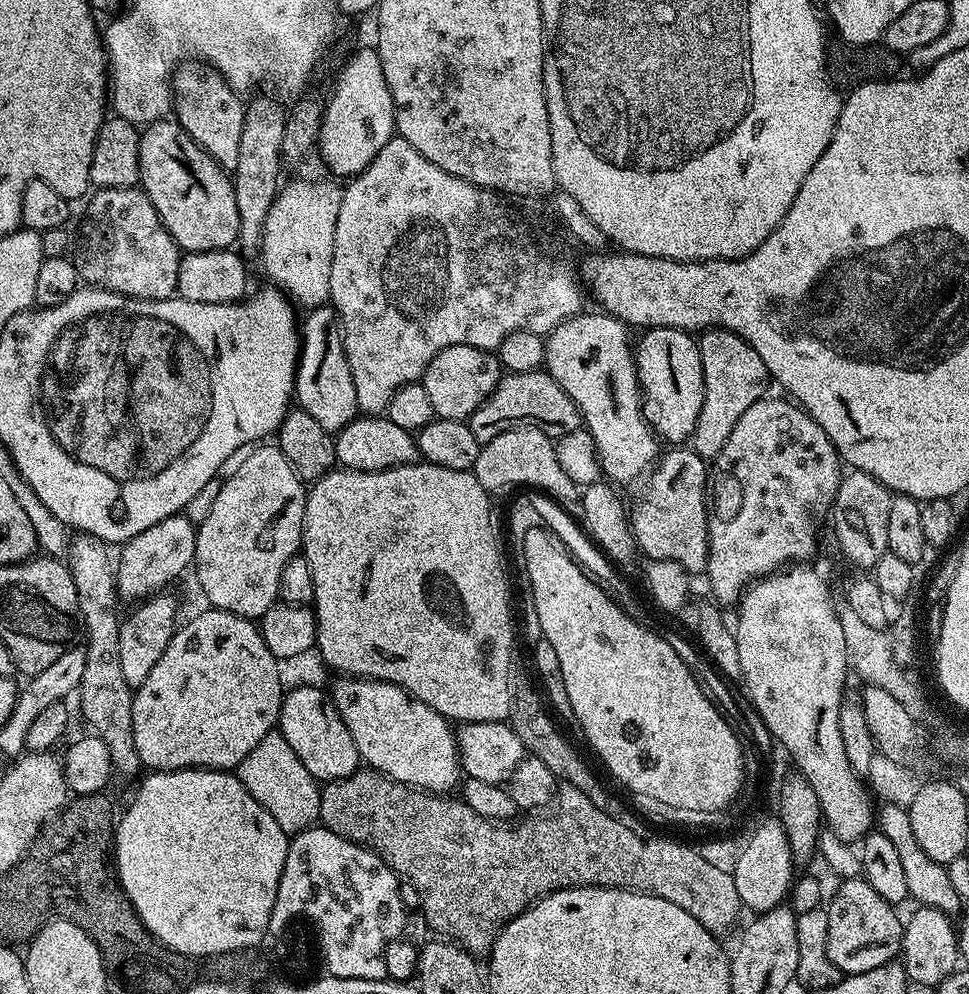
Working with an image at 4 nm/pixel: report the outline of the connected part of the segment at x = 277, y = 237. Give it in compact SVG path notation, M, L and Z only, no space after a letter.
M292 180L283 185L277 191L269 213L266 214L266 222L262 230L262 238L260 239L260 247L258 249L258 260L264 263L264 272L269 276L271 283L285 293L293 305L300 310L311 310L314 308L323 308L330 301L330 262L334 258L334 234L338 226L338 210L340 209L340 198L342 195L341 189L335 188L332 184L323 184L320 180Z

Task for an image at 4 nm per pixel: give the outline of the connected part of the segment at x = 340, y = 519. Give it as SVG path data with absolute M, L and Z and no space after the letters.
M417 462L398 466L397 468L387 468L377 472L359 472L349 468L337 467L321 476L319 480L307 489L304 497L304 538L302 541L302 555L310 566L310 578L314 578L314 598L311 607L316 614L316 647L315 651L320 652L320 656L333 668L348 678L367 678L369 680L387 680L389 684L397 684L405 692L421 700L426 706L430 706L438 714L447 716L449 721L463 722L498 722L507 721L512 714L512 704L514 701L513 689L508 686L508 675L512 672L512 604L508 601L508 576L504 573L504 552L500 549L500 528L496 525L496 520L492 517L493 497L479 484L478 478L473 476L471 471L450 470L446 466L438 466L427 462Z

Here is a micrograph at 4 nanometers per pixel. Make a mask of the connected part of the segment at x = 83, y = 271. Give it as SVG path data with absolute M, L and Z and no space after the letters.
M98 188L87 197L87 204L80 237L74 240L74 263L81 281L139 300L173 299L182 250L160 221L144 189Z

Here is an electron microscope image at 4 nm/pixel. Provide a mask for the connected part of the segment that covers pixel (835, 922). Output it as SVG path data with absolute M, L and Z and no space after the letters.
M841 879L837 884L836 893L833 896L831 893L826 904L830 918L830 934L828 935L830 962L834 962L834 966L838 966L844 974L874 970L883 964L893 963L901 955L900 943L904 937L902 916L900 920L899 914L896 913L899 911L888 904L886 898L882 898L882 894L878 894L878 890L874 890L874 886L870 886L870 882L866 879Z

